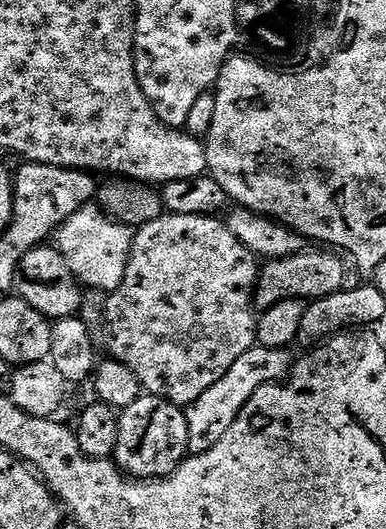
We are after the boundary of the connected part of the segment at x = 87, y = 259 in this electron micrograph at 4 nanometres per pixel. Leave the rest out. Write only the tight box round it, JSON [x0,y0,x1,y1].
[56,206,132,290]

